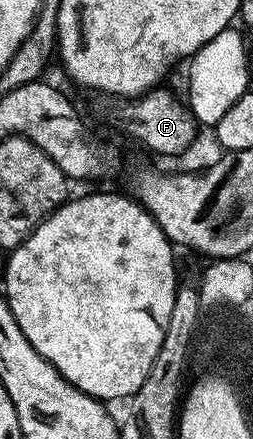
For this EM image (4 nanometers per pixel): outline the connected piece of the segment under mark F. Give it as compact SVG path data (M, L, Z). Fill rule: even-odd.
M156 88L148 94L126 100L114 96L95 96L92 97L95 99L91 102L91 110L101 121L116 126L121 133L128 134L131 138L136 138L155 154L183 154L195 142L195 115L182 101L179 103L169 91L163 89Z

